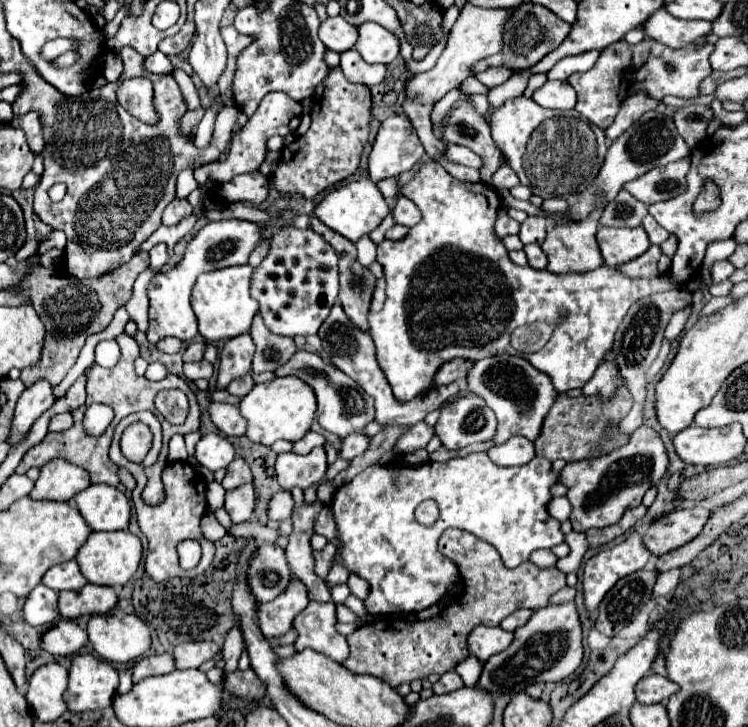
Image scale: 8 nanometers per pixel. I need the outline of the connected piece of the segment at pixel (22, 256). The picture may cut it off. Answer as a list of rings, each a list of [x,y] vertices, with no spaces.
[[[28,238],[28,240],[24,242],[24,246],[14,254],[14,258],[16,258],[16,260],[26,260],[26,258],[34,256],[34,254],[38,252],[38,244],[40,244],[38,238]]]

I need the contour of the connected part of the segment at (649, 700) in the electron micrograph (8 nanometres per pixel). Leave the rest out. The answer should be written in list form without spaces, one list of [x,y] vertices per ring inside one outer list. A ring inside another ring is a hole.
[[[648,674],[636,686],[636,700],[646,704],[646,706],[648,704],[658,704],[658,702],[664,704],[676,692],[678,692],[678,684],[674,684],[666,676]]]

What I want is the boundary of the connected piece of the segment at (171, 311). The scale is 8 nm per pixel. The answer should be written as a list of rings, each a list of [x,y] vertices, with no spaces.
[[[220,220],[220,222],[208,222],[186,246],[184,258],[164,274],[156,274],[148,286],[148,300],[154,304],[154,308],[148,310],[148,330],[146,338],[149,342],[158,342],[166,336],[180,338],[182,342],[192,340],[198,334],[198,322],[194,318],[192,306],[190,306],[190,292],[196,282],[196,278],[204,272],[246,264],[250,252],[254,246],[262,240],[260,228],[252,222],[238,222],[238,220]]]

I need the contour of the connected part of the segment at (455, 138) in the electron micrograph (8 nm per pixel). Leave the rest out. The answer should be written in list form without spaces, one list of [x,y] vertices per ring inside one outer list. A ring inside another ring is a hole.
[[[466,100],[458,108],[452,110],[450,118],[444,124],[442,138],[450,144],[460,144],[470,148],[482,158],[480,168],[480,180],[490,184],[490,178],[494,170],[502,164],[502,152],[490,138],[490,128],[484,122],[484,118],[474,110],[472,102]]]

